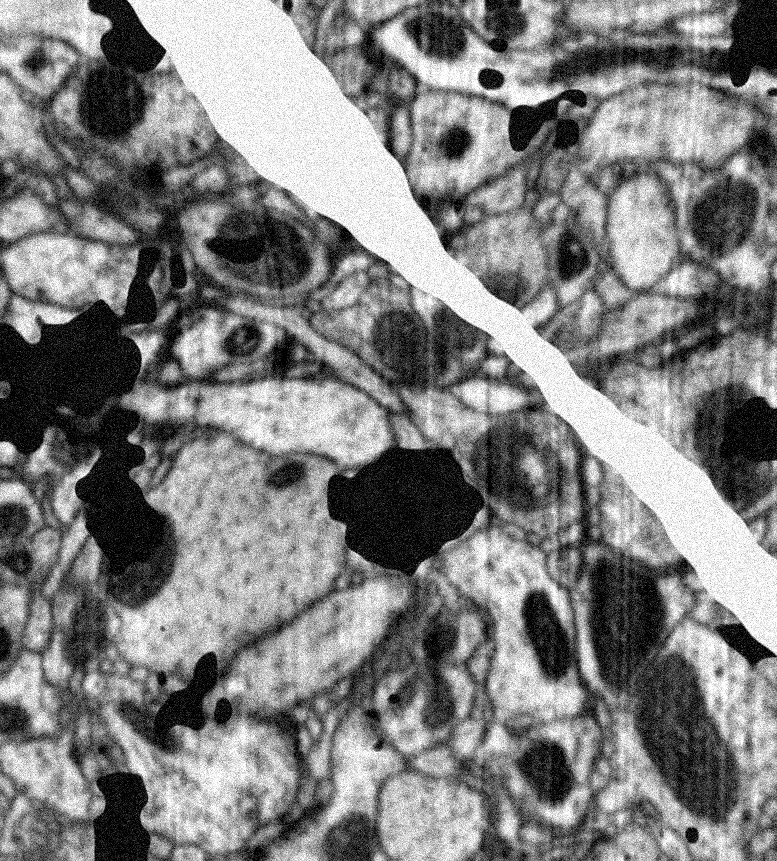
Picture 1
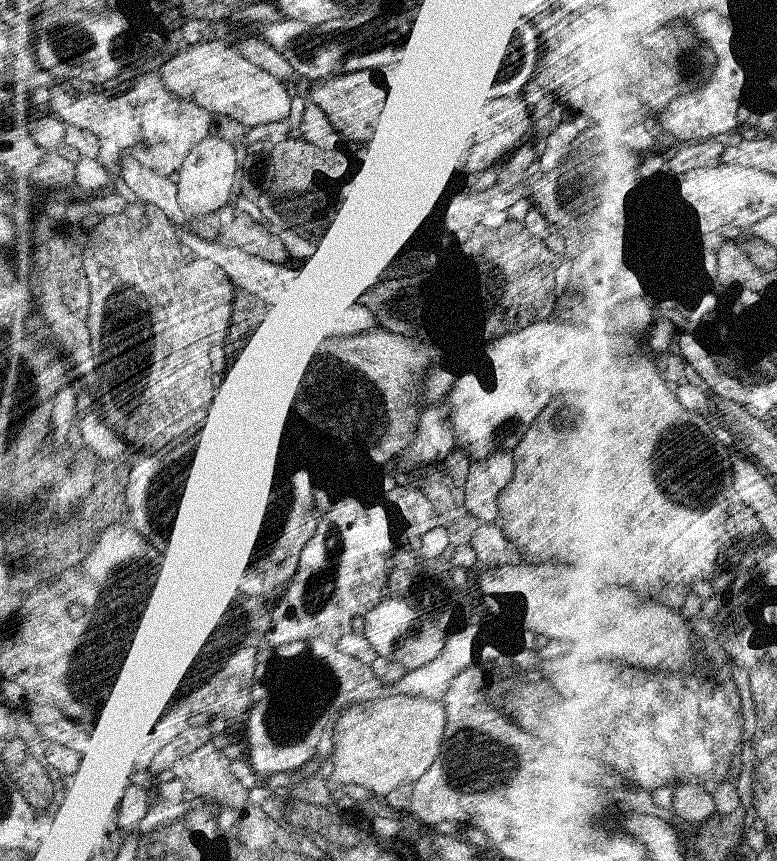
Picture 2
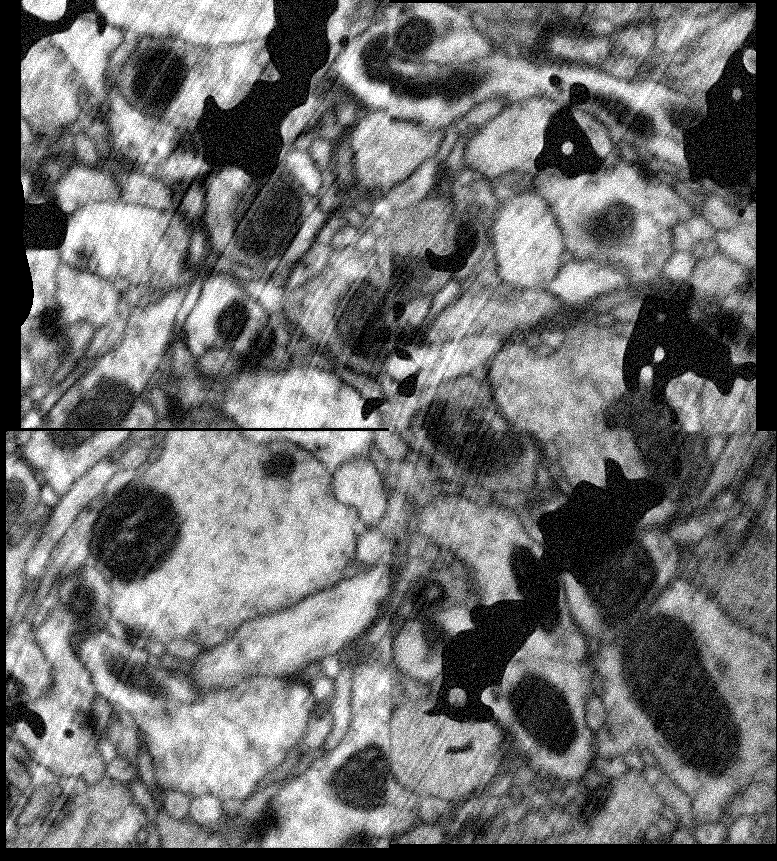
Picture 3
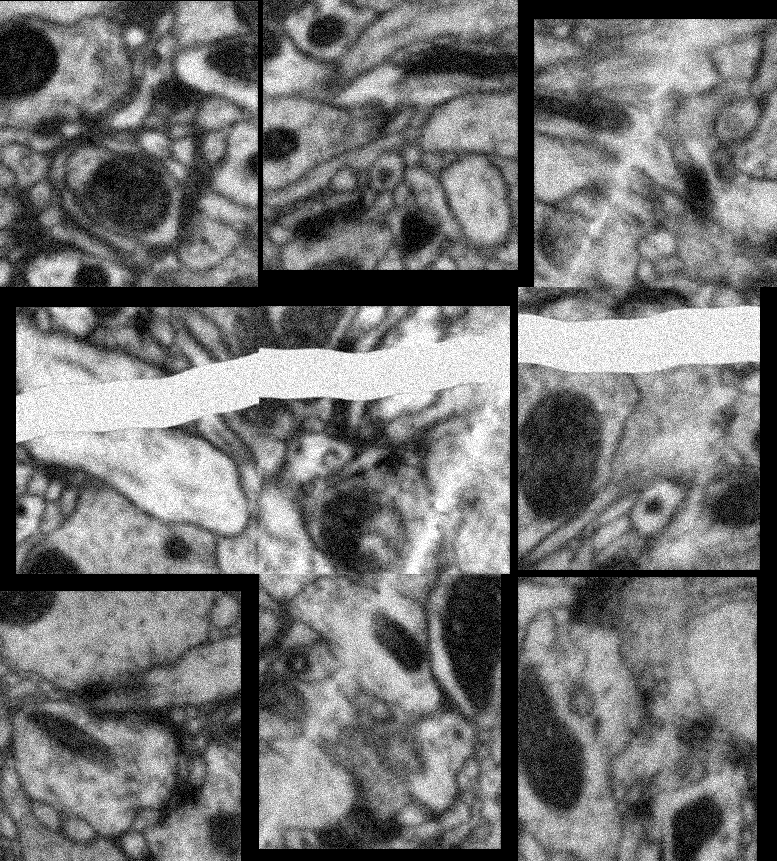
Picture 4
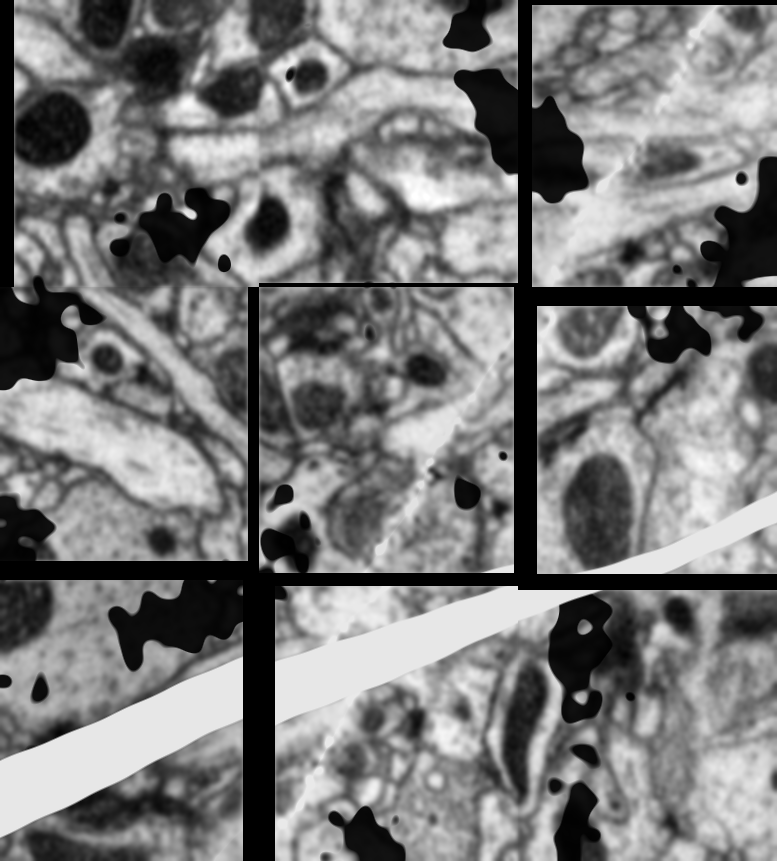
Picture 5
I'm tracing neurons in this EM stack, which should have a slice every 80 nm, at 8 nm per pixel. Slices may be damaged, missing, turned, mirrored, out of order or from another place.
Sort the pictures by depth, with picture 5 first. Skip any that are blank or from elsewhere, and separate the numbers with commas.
5, 4, 1, 3, 2

